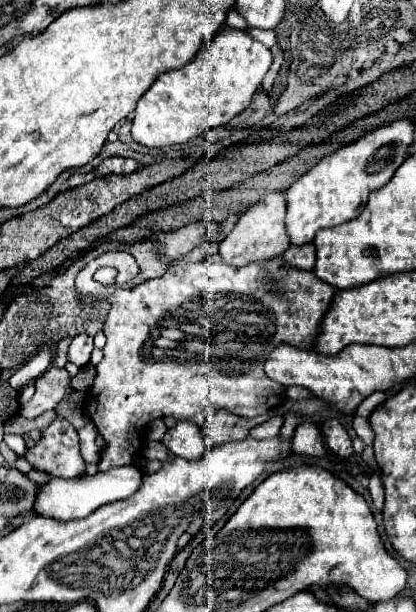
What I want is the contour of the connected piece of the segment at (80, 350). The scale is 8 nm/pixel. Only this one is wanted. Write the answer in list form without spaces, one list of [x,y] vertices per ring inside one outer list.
[[[75,335],[69,349],[67,349],[67,359],[69,363],[77,367],[85,367],[91,359],[93,351],[93,337],[91,335]]]

